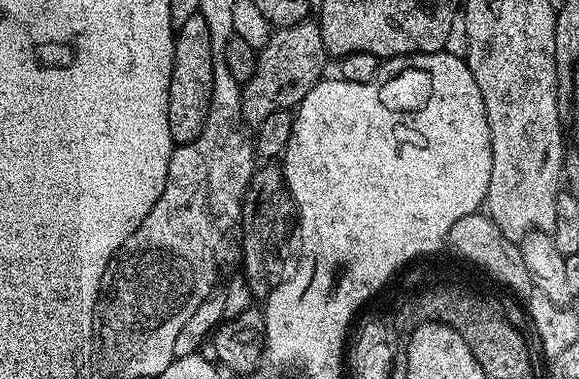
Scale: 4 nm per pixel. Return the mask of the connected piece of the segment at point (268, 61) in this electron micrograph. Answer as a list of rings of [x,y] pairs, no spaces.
[[[306,20],[294,26],[274,29],[273,35],[257,55],[255,76],[251,76],[251,80],[241,88],[246,126],[256,128],[267,120],[267,116],[271,116],[271,112],[296,107],[303,96],[311,92],[314,84],[322,81],[326,73],[325,61],[327,55],[321,39],[321,27],[316,21]]]

